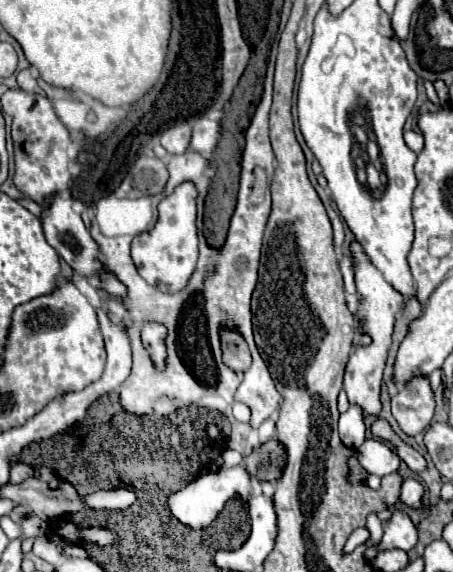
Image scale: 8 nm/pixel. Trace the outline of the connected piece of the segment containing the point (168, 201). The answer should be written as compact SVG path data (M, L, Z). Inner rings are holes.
M186 180L174 188L172 194L168 194L158 204L158 220L152 230L138 234L132 240L130 254L132 262L138 268L138 274L150 284L156 286L156 290L174 294L186 288L190 282L190 276L196 268L198 260L198 228L196 228L196 198L198 190L196 184Z

